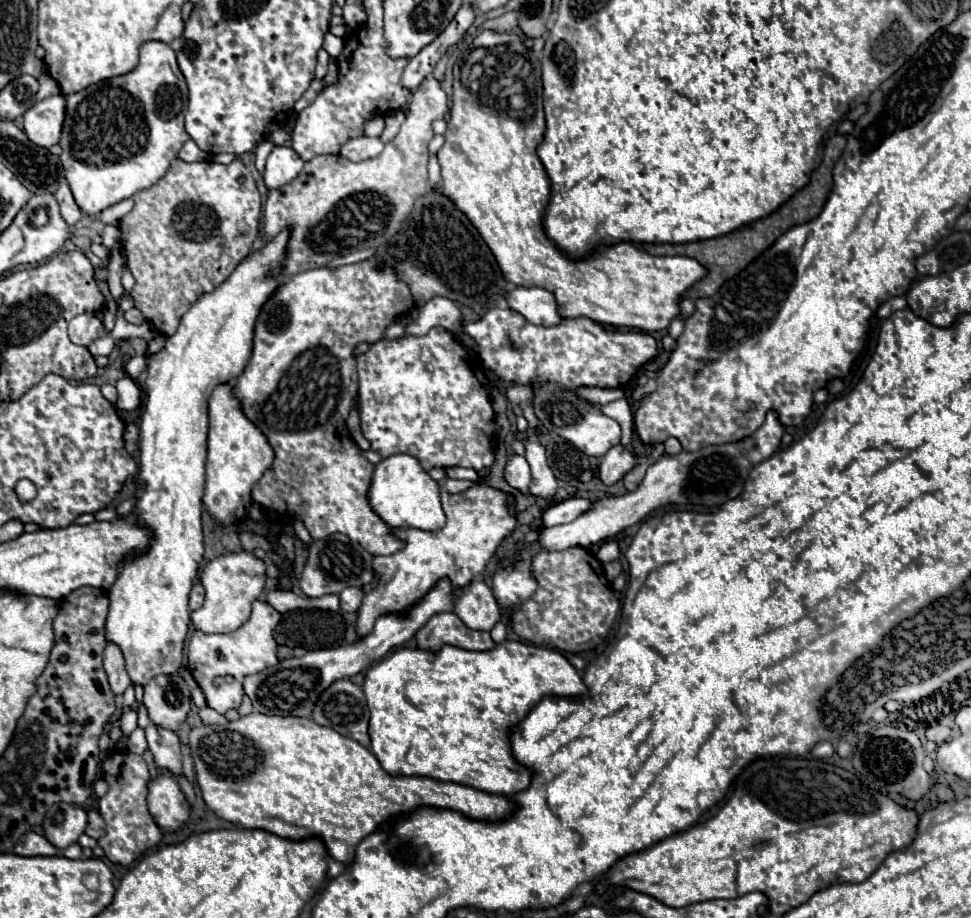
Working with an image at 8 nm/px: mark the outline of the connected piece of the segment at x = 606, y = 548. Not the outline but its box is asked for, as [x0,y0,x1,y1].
[597,542,619,564]

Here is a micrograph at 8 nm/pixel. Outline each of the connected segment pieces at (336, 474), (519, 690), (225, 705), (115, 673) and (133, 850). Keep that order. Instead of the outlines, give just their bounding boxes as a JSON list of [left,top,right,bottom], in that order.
[[235,260,415,556],[363,640,589,796],[187,600,281,714],[103,644,129,696],[99,752,161,868]]

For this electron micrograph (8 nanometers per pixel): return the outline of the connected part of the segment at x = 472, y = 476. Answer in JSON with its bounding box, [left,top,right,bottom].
[445,468,479,482]

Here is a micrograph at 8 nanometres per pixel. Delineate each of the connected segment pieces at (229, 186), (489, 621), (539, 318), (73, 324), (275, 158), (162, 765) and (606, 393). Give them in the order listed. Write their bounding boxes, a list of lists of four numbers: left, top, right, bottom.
[[119,158,261,336],[453,578,501,632],[505,288,561,326],[69,314,107,346],[263,146,305,190],[145,724,183,776],[577,388,623,404]]

